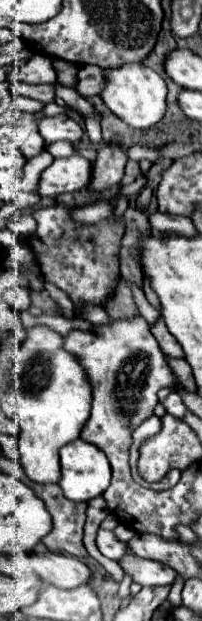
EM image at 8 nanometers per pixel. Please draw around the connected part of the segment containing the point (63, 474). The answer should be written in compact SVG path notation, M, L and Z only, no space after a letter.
M76 439L60 449L60 489L70 501L90 501L110 485L110 463L96 445Z

